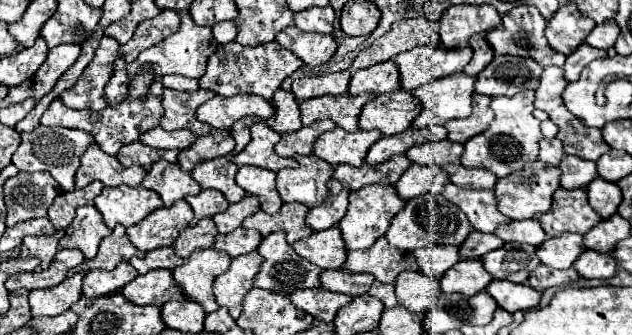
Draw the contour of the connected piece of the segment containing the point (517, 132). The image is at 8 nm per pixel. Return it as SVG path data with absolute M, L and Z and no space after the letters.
M526 90L512 98L500 96L492 98L492 110L494 120L482 134L476 134L476 138L470 138L464 144L464 154L460 156L460 162L466 168L488 168L498 178L504 178L506 174L512 174L520 170L526 162L532 162L538 158L538 142L542 140L540 122L534 118L534 92Z

